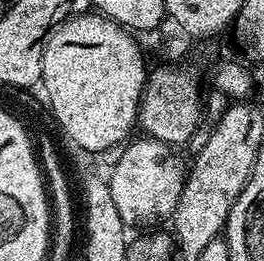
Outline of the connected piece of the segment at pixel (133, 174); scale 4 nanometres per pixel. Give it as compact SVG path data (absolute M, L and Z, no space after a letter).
M138 137L139 139L130 140L121 150L121 155L118 157L111 175L108 176L110 192L113 196L113 203L117 205L117 213L128 228L143 227L139 229L147 229L151 223L157 221L166 222L171 215L174 214L177 201L180 200L180 195L183 192L185 181L184 168L181 169L180 163L173 159L169 159L170 146L156 139L148 139L146 137Z

